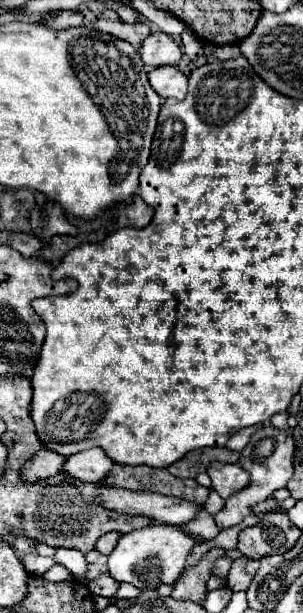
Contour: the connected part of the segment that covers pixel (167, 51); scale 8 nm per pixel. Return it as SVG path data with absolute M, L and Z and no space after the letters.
M153 31L141 45L139 55L145 63L145 69L151 71L161 65L177 65L181 59L181 47L175 39L163 31Z

